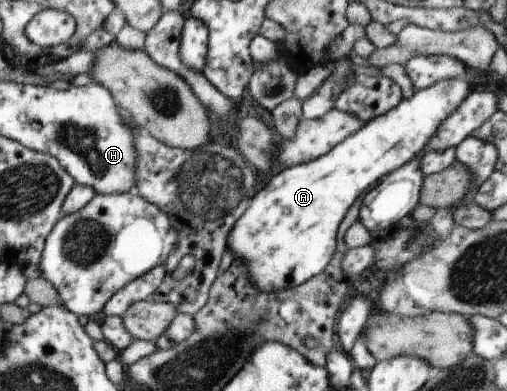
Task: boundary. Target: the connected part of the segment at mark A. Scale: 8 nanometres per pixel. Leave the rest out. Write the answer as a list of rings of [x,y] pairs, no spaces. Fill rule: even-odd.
[[[468,79],[440,80],[430,87],[417,90],[412,97],[402,98],[393,110],[366,122],[360,130],[349,135],[325,155],[308,163],[277,169],[263,189],[247,197],[241,218],[236,220],[226,238],[226,247],[231,247],[233,257],[239,253],[247,261],[250,271],[248,280],[259,290],[270,291],[299,286],[321,274],[335,252],[339,223],[354,201],[387,175],[417,157],[437,135],[441,123],[462,105],[470,93]]]

